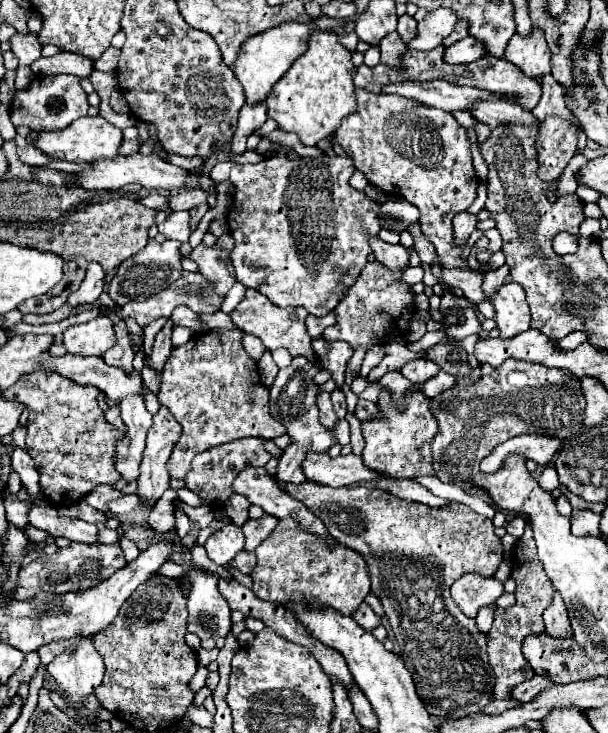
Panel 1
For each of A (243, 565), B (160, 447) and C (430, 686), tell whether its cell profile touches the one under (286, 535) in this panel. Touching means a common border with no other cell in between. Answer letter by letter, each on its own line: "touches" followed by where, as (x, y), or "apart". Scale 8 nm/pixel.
A: touches (255, 562)
B: apart
C: touches (359, 553)

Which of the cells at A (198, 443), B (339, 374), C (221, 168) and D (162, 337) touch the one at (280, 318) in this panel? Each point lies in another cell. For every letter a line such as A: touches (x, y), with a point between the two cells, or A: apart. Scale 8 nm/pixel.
A: touches (241, 329)
B: touches (313, 348)
C: apart
D: apart

